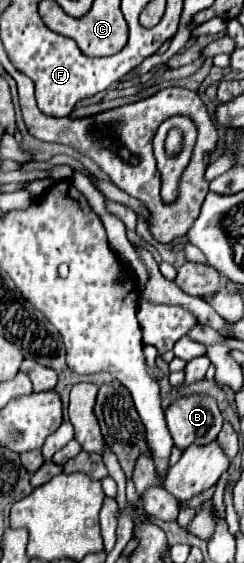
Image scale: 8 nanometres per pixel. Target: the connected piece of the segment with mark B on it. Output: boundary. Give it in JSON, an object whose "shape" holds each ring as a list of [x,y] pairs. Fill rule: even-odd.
{"shape":[[[189,395],[173,401],[165,409],[167,427],[179,449],[187,449],[191,443],[207,445],[217,439],[223,417],[219,405],[209,395]]]}

